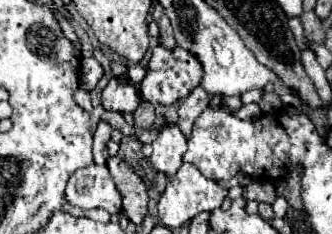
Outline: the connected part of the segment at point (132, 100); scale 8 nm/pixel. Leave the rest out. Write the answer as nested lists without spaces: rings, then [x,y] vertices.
[[[111,78],[103,90],[103,106],[107,110],[133,114],[139,106],[137,88],[123,78]]]

